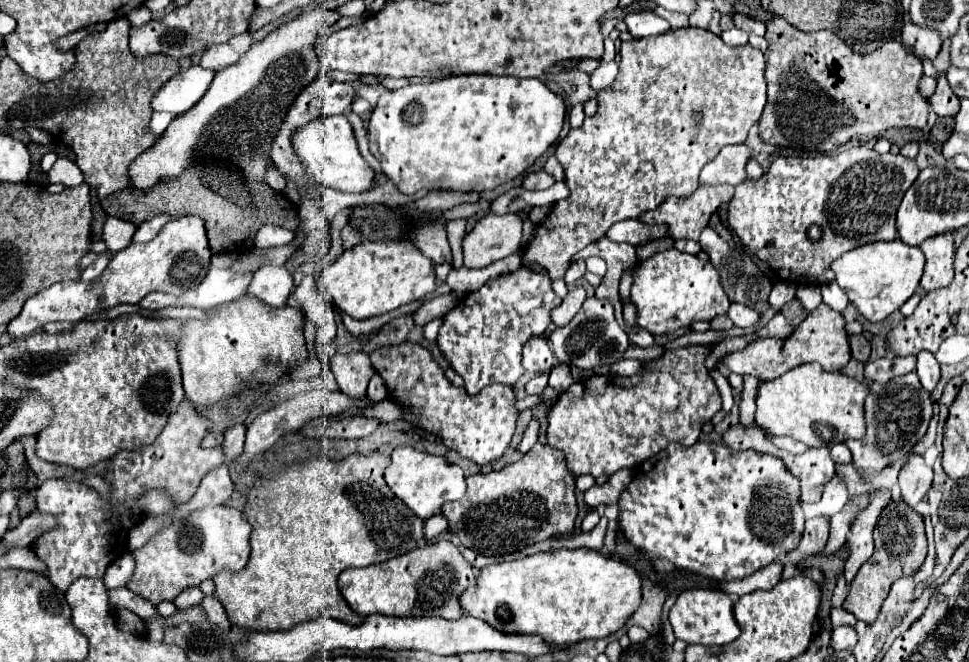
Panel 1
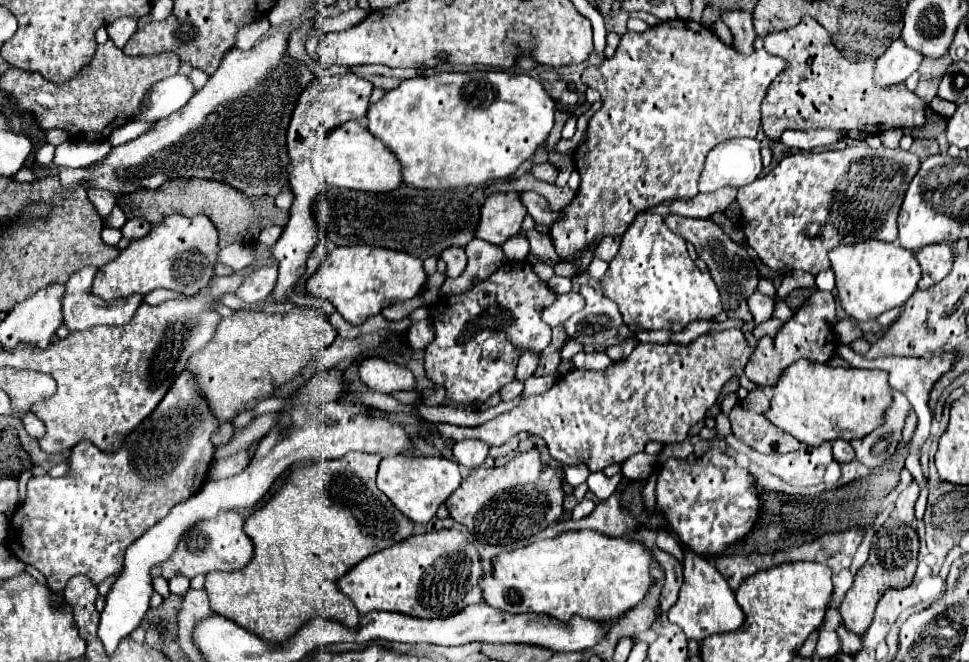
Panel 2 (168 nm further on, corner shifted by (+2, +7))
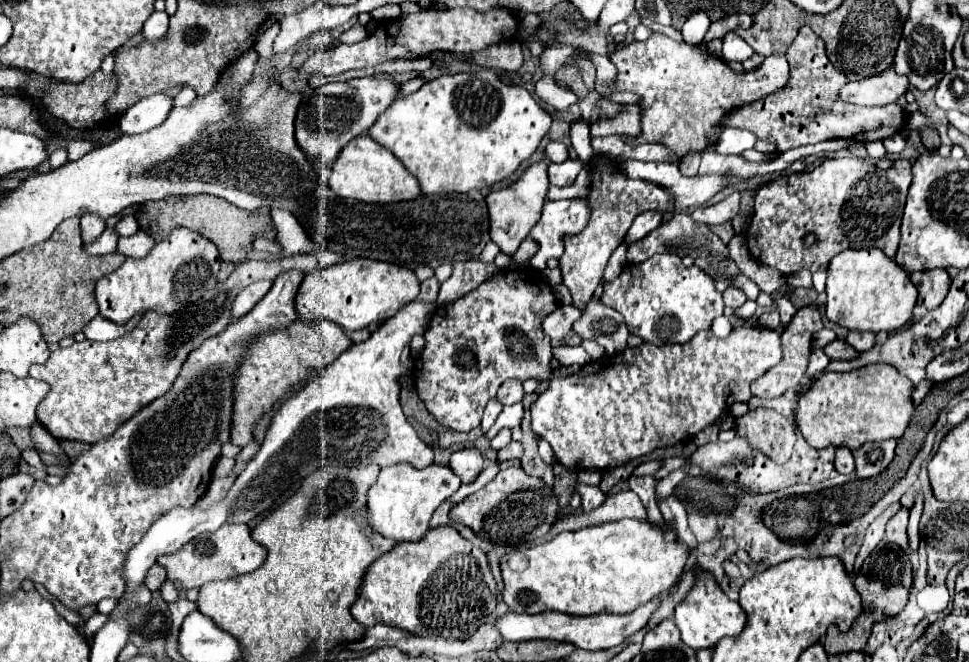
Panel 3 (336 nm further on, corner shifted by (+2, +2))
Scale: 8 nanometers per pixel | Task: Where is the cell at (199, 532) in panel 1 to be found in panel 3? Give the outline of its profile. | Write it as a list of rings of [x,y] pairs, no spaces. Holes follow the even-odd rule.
[[[227,523],[227,525],[219,527],[215,533],[203,533],[199,537],[195,537],[175,555],[159,557],[157,563],[167,569],[167,579],[173,581],[179,591],[187,591],[193,587],[201,587],[207,581],[231,579],[231,577],[251,573],[263,565],[265,557],[267,557],[267,551],[251,539],[247,525]]]

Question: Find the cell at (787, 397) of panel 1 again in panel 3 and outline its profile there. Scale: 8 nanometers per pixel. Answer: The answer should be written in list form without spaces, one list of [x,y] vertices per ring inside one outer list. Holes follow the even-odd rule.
[[[867,365],[857,371],[849,373],[833,373],[825,371],[821,377],[817,377],[807,391],[803,391],[797,399],[797,409],[795,409],[795,427],[801,431],[805,441],[815,447],[815,449],[825,449],[825,447],[847,447],[847,449],[857,449],[867,441],[885,441],[889,437],[899,439],[903,431],[909,425],[909,419],[913,415],[913,405],[911,405],[911,381],[901,375],[895,367],[891,365]]]

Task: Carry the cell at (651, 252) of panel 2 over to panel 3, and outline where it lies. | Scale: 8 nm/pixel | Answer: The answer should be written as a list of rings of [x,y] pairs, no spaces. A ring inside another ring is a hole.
[[[665,253],[665,255],[655,255],[649,257],[647,261],[635,265],[625,265],[625,269],[621,271],[621,275],[615,281],[603,283],[603,295],[601,295],[601,303],[607,307],[617,309],[625,321],[627,327],[633,335],[639,335],[641,339],[653,343],[653,345],[671,345],[671,343],[687,343],[695,333],[711,329],[711,321],[717,315],[723,315],[723,299],[721,293],[715,291],[713,287],[713,279],[701,271],[699,267],[683,267],[681,257],[675,253]]]

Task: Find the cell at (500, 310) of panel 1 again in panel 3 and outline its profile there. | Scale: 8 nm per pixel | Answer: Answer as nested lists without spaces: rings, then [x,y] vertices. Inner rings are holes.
[[[529,267],[499,271],[487,281],[483,281],[477,289],[457,299],[455,303],[437,307],[435,317],[431,319],[431,325],[425,333],[425,349],[415,361],[415,387],[421,401],[433,413],[433,417],[443,427],[455,431],[471,431],[481,425],[481,415],[487,401],[495,397],[499,385],[505,379],[547,379],[551,375],[551,345],[549,337],[541,329],[541,321],[555,309],[557,299],[553,295],[551,285],[543,279],[539,271],[533,271]]]

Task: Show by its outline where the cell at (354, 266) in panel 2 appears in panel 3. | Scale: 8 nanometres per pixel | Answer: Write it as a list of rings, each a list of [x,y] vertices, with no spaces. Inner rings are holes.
[[[351,259],[307,273],[295,297],[295,309],[307,321],[313,321],[313,317],[335,321],[345,329],[355,331],[393,317],[403,305],[415,301],[417,293],[419,281],[411,269],[375,259]]]

